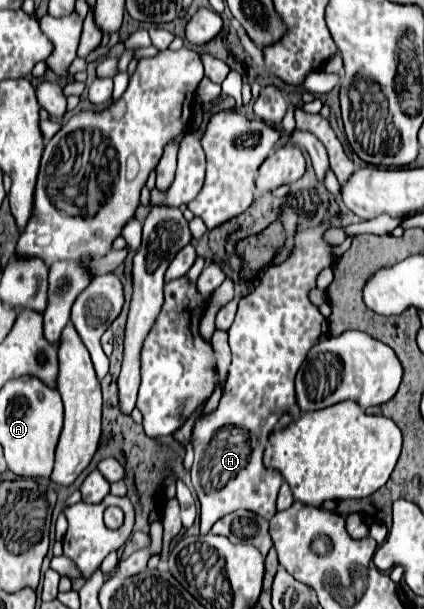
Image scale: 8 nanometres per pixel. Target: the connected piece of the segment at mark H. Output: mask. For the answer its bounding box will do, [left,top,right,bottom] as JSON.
[192,224,332,534]

